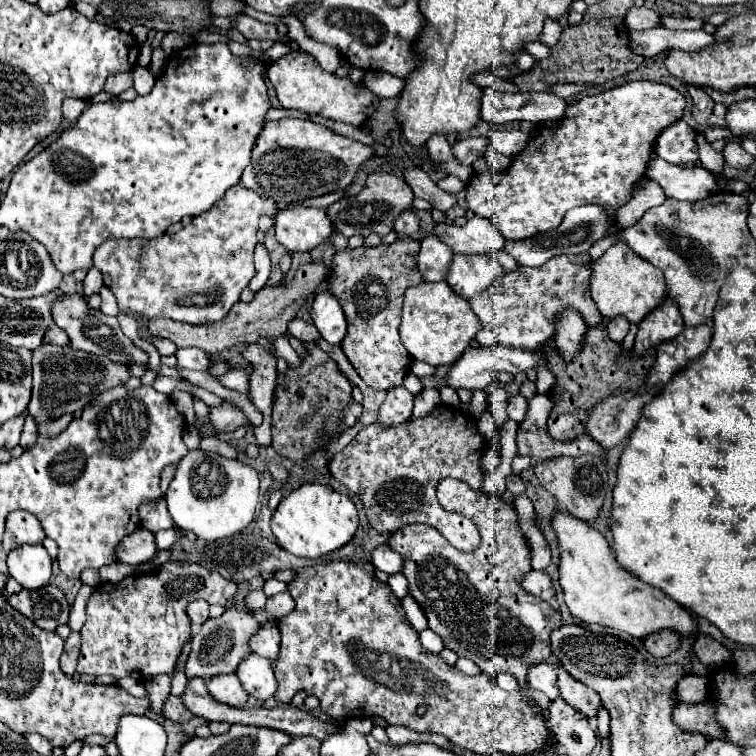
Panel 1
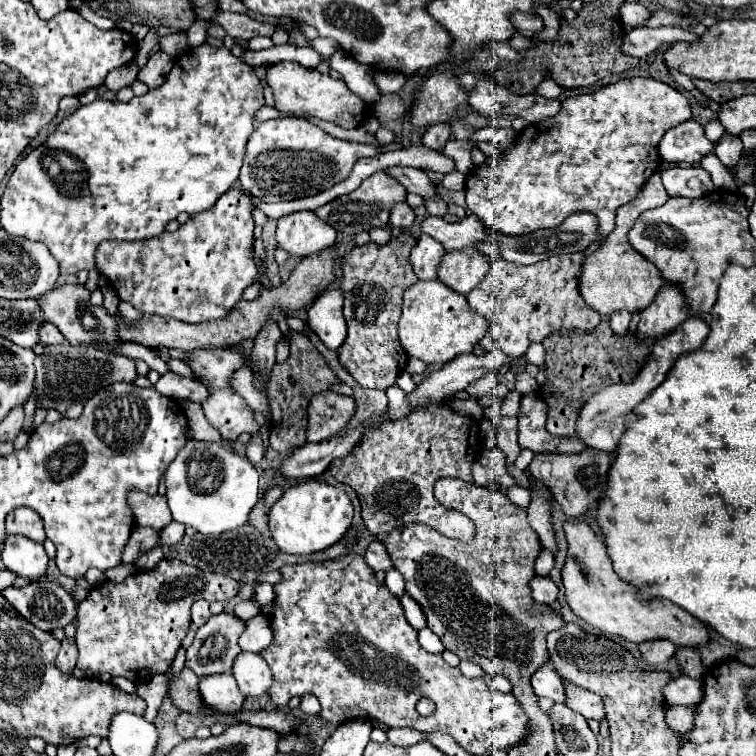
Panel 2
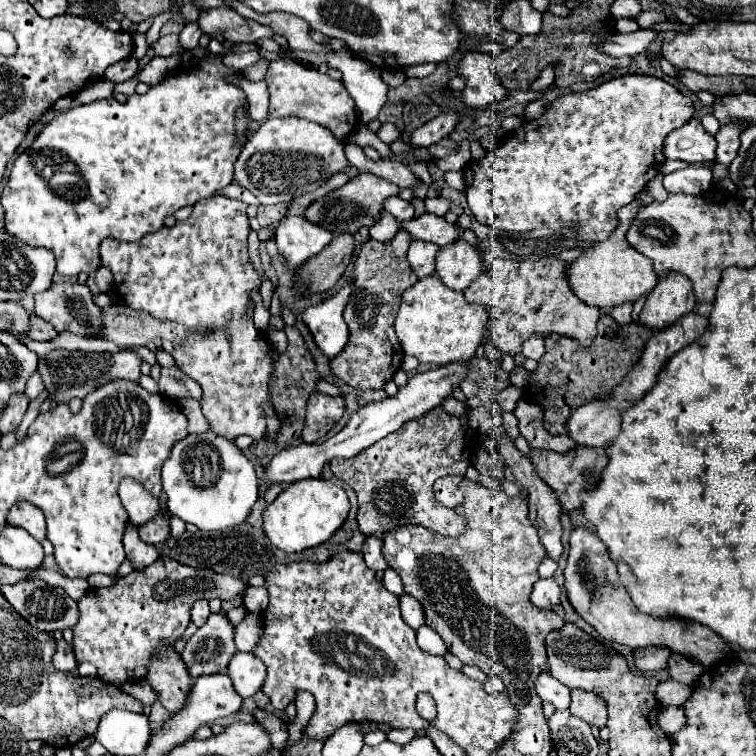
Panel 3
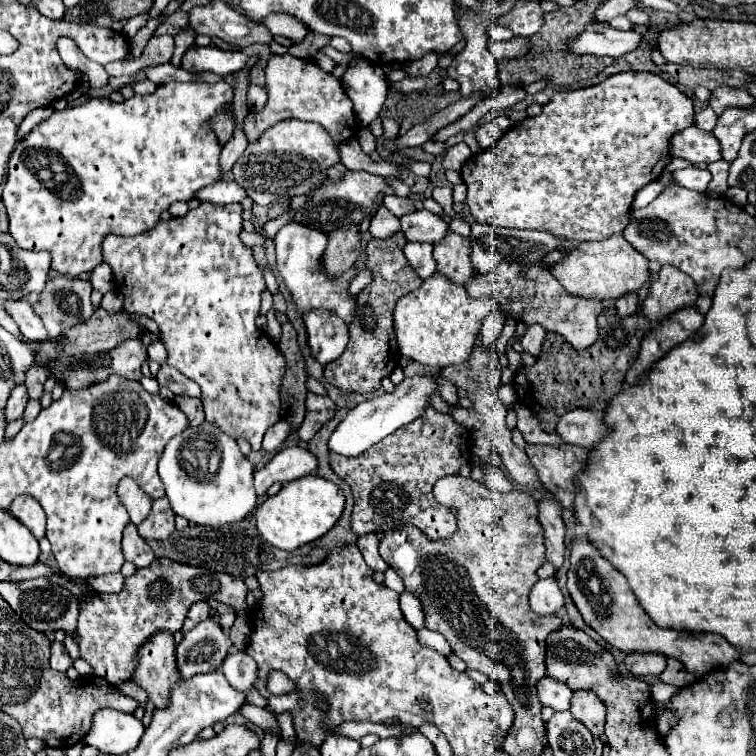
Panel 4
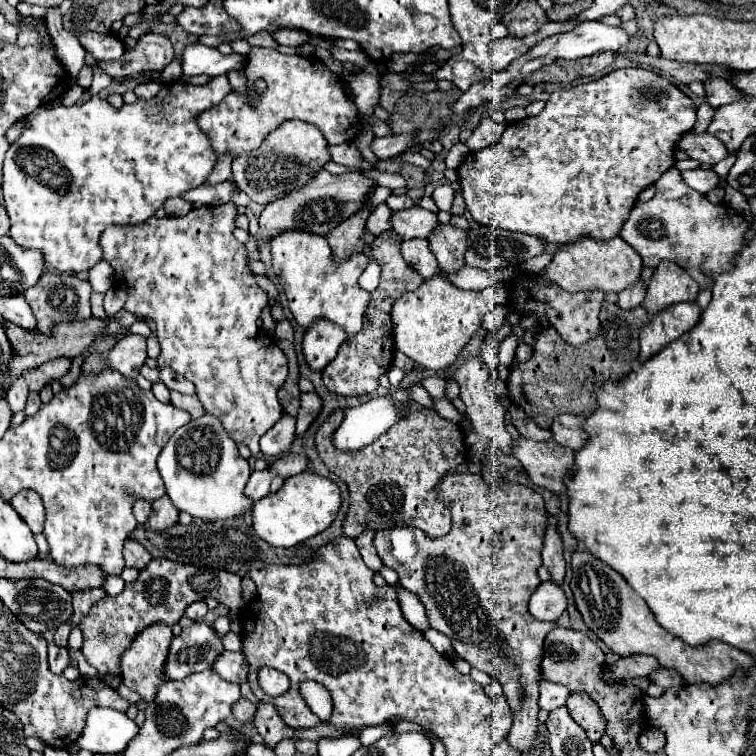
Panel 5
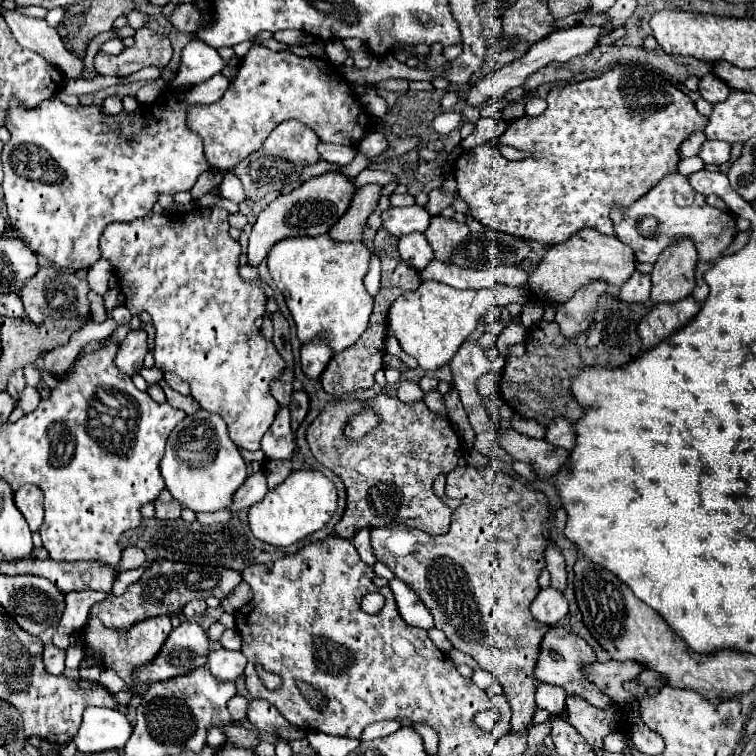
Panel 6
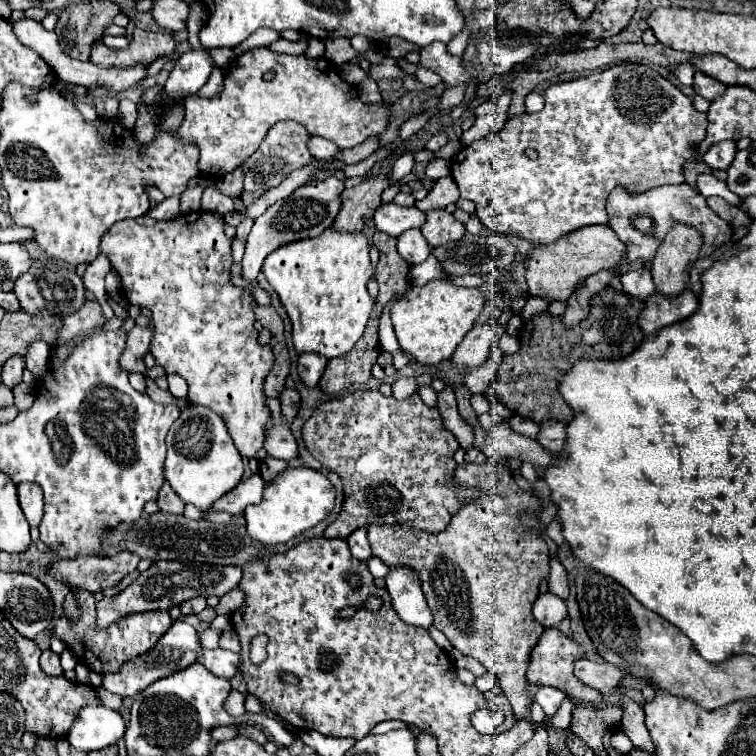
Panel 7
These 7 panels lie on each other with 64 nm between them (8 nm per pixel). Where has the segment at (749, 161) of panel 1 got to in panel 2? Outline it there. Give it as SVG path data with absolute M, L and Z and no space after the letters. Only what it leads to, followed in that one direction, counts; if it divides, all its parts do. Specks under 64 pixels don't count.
M724 132L724 136L716 142L714 152L726 168L732 168L736 164L736 160L740 160L740 152L742 152L740 138L730 132Z

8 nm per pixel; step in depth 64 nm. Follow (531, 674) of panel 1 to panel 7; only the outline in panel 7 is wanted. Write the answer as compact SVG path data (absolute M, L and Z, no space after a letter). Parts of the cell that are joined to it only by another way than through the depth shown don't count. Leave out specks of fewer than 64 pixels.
M540 686L538 688L534 698L536 698L536 702L542 706L542 710L546 714L542 726L554 716L554 712L558 710L558 706L561 706L565 697L566 695L561 690L558 690L558 688L552 688L552 686Z

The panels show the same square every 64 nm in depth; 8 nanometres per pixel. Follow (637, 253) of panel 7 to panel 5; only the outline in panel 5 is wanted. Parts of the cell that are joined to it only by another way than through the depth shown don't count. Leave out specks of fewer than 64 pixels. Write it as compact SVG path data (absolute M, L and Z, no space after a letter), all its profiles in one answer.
M670 168L656 182L654 198L648 202L638 202L632 208L624 228L620 230L620 238L642 256L644 266L656 268L660 260L670 258L680 262L682 268L686 268L700 284L700 288L710 288L712 276L724 268L730 268L732 258L742 250L742 236L746 230L748 224L738 212L724 204L714 206L704 194L688 188L676 168Z

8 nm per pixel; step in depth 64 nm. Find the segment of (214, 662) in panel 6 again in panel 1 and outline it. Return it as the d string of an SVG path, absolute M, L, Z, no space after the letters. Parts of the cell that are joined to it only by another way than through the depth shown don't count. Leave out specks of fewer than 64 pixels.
M254 652L238 664L236 676L242 682L242 688L258 700L268 700L276 692L276 678L270 662Z

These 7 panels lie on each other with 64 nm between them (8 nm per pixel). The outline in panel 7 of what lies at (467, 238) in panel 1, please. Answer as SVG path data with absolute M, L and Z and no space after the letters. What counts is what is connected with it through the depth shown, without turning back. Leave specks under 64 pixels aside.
M394 202L380 204L374 212L374 224L380 232L386 232L390 236L400 236L402 232L410 228L420 228L426 220L426 214L420 212L416 206L402 208Z

